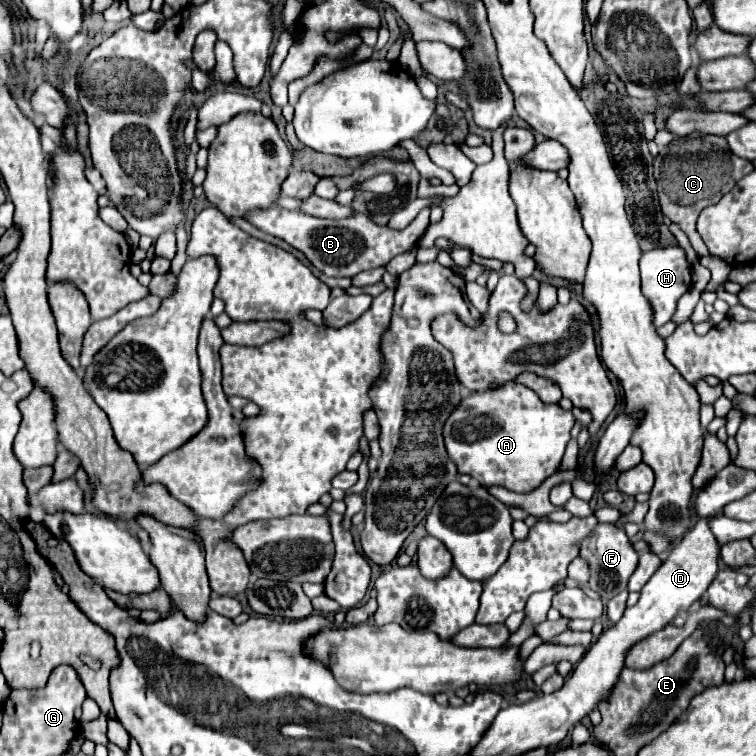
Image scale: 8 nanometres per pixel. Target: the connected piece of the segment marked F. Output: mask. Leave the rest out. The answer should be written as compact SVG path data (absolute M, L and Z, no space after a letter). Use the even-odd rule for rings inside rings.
M610 522L596 524L596 528L584 540L580 540L578 548L580 548L580 556L588 562L588 568L590 568L588 586L594 592L598 592L604 602L608 602L618 592L626 590L628 578L632 576L632 572L636 570L636 564L638 564L638 552L634 550L634 546L622 526L610 524Z

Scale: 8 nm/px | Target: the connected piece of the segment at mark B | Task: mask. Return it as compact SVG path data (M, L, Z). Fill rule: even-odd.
M280 206L260 208L260 210L256 208L256 212L248 212L248 216L244 216L244 220L250 222L252 226L260 228L262 232L272 234L272 236L288 242L292 248L300 250L326 276L352 278L362 270L386 266L396 254L402 254L402 252L408 252L410 248L414 248L418 238L424 234L424 230L430 224L428 214L430 214L428 208L422 210L404 230L390 230L388 226L378 226L364 214L354 214L344 220L324 220L324 218L314 218L314 216L302 214L298 210L286 210Z

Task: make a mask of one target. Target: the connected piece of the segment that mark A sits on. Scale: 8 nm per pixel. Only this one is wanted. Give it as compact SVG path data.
M508 380L508 382L500 384L500 388L496 388L496 392L492 392L492 390L484 390L484 392L480 392L480 394L474 394L474 392L472 392L470 396L462 398L460 406L456 406L454 412L452 412L452 416L448 416L448 420L444 422L444 434L442 434L442 436L444 436L444 446L446 446L446 450L448 450L448 456L450 456L450 460L456 464L456 468L458 468L460 474L468 474L468 476L476 478L476 480L480 482L480 486L484 486L486 490L488 490L490 486L502 486L502 488L512 490L512 492L530 492L530 490L538 488L548 476L552 476L552 474L560 468L560 460L562 460L562 456L564 456L566 442L570 440L570 430L572 430L574 422L576 422L576 420L574 420L572 412L562 410L558 404L544 404L544 402L536 396L536 392L532 392L530 388L524 388L522 384L516 384L514 380Z

